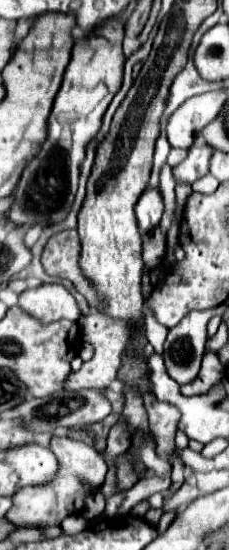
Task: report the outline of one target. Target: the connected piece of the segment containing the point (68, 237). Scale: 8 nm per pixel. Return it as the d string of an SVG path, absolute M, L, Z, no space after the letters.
M63 230L49 238L41 256L41 264L49 276L57 276L57 278L63 276L71 280L73 286L87 298L89 306L101 312L101 298L93 294L93 286L89 286L89 278L81 274L79 252L81 252L81 242L77 230Z

